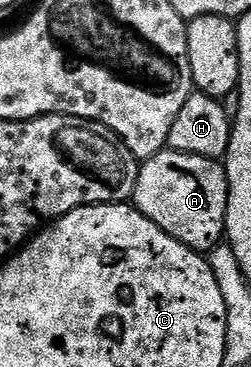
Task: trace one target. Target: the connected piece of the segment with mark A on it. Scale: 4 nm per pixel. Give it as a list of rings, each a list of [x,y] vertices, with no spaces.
[[[165,150],[140,165],[131,203],[170,238],[195,252],[207,254],[221,243],[228,213],[228,174],[220,160]]]

